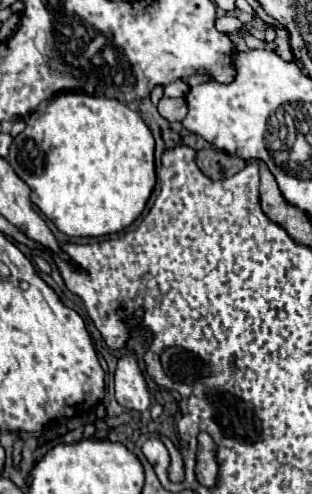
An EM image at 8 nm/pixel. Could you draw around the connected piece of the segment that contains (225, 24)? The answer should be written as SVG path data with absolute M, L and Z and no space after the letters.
M224 16L216 20L215 27L219 32L230 34L242 28L242 22L236 17Z

